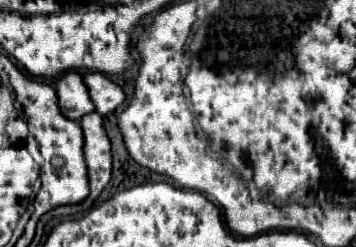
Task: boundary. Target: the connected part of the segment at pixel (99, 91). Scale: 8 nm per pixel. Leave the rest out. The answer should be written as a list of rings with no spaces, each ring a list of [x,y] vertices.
[[[85,72],[83,80],[85,80],[85,86],[89,90],[89,96],[93,100],[97,114],[105,116],[105,114],[113,112],[119,104],[123,104],[123,100],[125,100],[123,90],[117,84],[113,84],[111,80],[107,80],[103,74]]]

